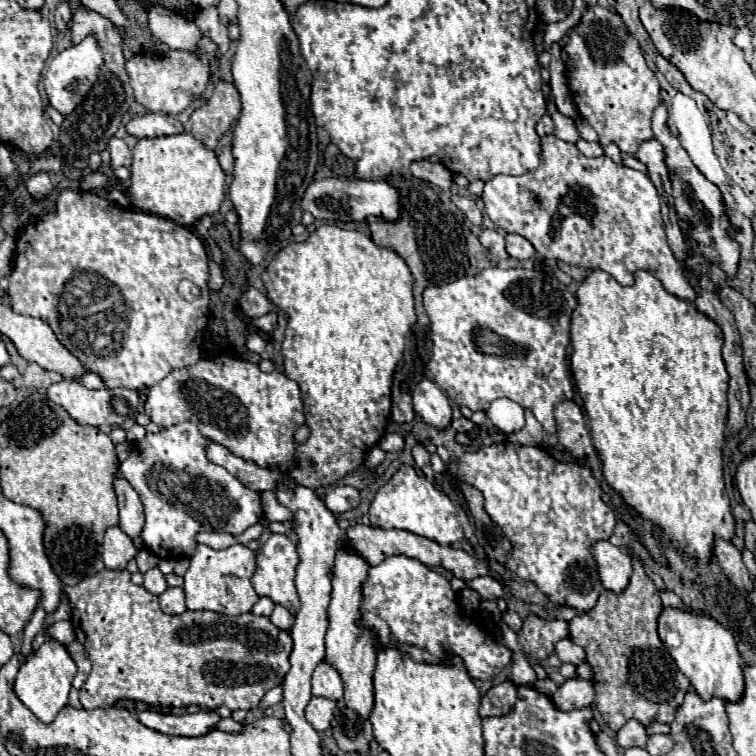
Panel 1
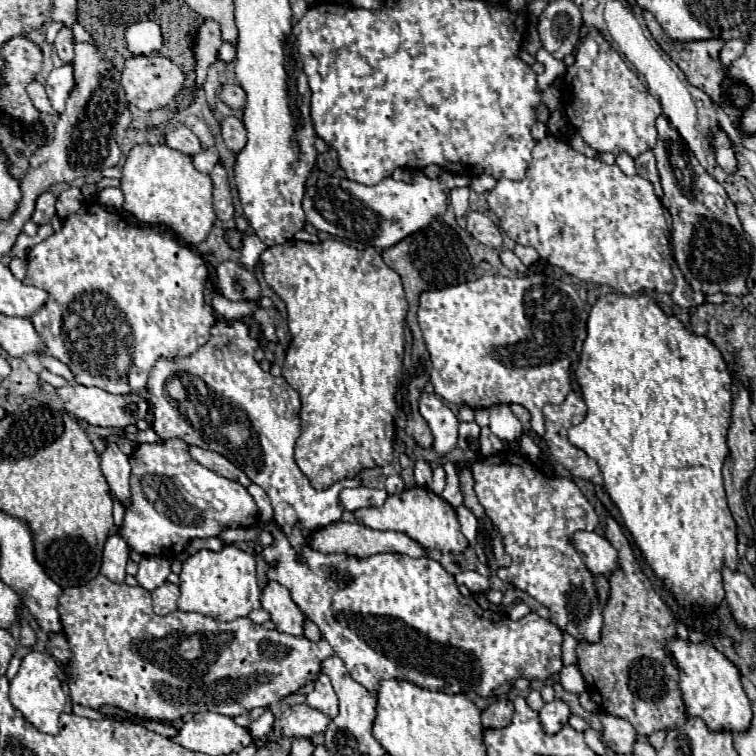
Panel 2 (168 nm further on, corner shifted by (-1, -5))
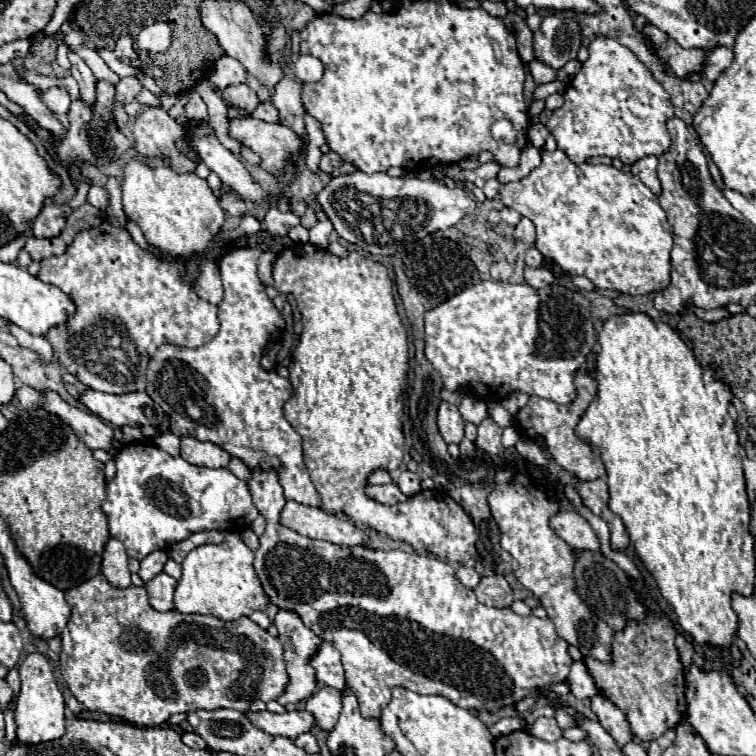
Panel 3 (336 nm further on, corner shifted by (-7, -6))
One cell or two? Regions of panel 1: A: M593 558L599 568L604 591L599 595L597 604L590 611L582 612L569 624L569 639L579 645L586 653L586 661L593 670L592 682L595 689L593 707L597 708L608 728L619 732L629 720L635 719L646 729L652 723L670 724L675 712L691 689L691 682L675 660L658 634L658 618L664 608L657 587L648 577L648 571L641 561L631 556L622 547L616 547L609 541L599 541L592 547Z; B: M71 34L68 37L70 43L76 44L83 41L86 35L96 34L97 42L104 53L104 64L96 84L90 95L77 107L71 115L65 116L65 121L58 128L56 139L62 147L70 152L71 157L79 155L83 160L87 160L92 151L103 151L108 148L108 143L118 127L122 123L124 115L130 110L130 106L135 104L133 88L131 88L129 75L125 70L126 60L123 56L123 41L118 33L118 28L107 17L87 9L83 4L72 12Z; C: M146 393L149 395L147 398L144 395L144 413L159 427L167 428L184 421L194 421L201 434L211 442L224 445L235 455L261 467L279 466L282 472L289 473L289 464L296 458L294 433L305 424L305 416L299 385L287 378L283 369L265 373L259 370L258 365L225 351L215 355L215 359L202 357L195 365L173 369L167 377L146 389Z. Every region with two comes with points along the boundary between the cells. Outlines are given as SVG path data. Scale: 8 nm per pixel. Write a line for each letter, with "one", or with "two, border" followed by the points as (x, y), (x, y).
A: two, border (633, 557), (631, 559), (632, 570), (630, 578), (624, 590), (618, 593), (604, 590)
B: one
C: one

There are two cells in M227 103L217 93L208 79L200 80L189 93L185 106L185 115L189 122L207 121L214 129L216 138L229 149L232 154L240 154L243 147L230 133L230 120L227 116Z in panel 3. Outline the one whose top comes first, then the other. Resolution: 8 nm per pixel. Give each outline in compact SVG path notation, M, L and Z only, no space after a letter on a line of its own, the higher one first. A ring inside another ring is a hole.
M208 79L200 80L193 88L193 92L202 98L204 104L207 105L207 122L212 126L216 134L216 138L220 143L229 149L232 154L240 154L243 147L238 140L233 139L230 133L230 120L227 116L227 103L223 100L221 94L217 93Z
M190 91L189 100L185 106L185 115L189 122L205 122L207 116L207 105L204 104L196 92Z

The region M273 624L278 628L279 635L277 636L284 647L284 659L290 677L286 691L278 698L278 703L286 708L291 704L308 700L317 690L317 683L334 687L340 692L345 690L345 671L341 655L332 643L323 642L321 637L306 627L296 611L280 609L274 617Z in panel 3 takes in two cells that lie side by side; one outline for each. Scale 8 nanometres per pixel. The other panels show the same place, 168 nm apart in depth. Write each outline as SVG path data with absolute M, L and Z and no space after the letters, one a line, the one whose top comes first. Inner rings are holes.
M280 609L274 617L273 624L278 628L279 635L277 636L284 647L284 659L286 661L287 673L290 677L286 691L278 698L278 703L281 703L286 708L291 704L308 700L315 690L317 690L315 672L312 666L309 666L308 661L312 655L315 655L318 646L323 643L323 639L304 625L302 618L296 614L296 611Z
M321 643L315 655L312 655L308 661L308 664L314 669L317 683L334 687L340 692L345 690L345 671L341 655L336 650L336 647L332 646L332 643Z

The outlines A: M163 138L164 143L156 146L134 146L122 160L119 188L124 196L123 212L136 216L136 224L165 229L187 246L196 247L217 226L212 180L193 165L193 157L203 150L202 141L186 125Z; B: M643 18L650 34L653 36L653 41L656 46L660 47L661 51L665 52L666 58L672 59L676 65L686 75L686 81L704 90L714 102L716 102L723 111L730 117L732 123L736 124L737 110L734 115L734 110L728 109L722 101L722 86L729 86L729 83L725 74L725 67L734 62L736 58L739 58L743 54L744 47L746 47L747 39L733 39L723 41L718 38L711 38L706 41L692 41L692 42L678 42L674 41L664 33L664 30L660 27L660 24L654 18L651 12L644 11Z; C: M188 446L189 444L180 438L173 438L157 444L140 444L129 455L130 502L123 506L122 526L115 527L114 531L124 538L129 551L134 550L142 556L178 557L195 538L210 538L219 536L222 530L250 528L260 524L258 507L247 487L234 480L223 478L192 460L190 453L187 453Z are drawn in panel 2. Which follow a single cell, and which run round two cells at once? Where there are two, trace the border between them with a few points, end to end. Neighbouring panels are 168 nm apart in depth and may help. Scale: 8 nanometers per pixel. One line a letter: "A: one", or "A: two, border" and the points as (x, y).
A: two, border (164, 142), (166, 145), (192, 157)
B: two, border (725, 41), (718, 52), (719, 63), (724, 69)
C: one

